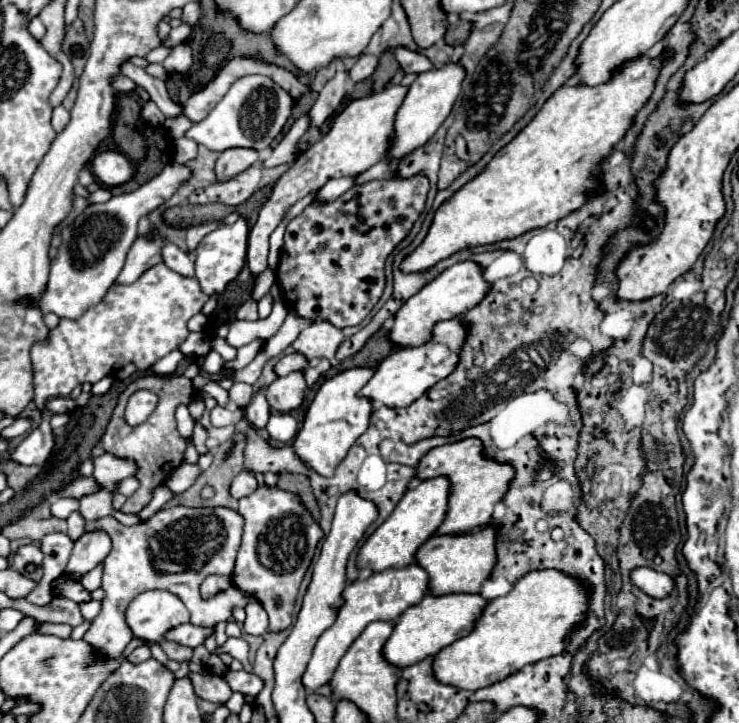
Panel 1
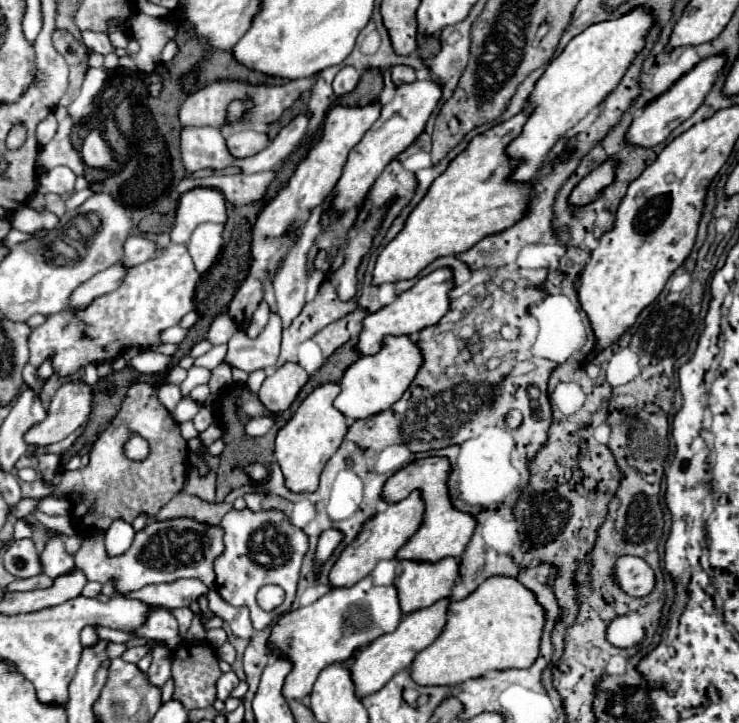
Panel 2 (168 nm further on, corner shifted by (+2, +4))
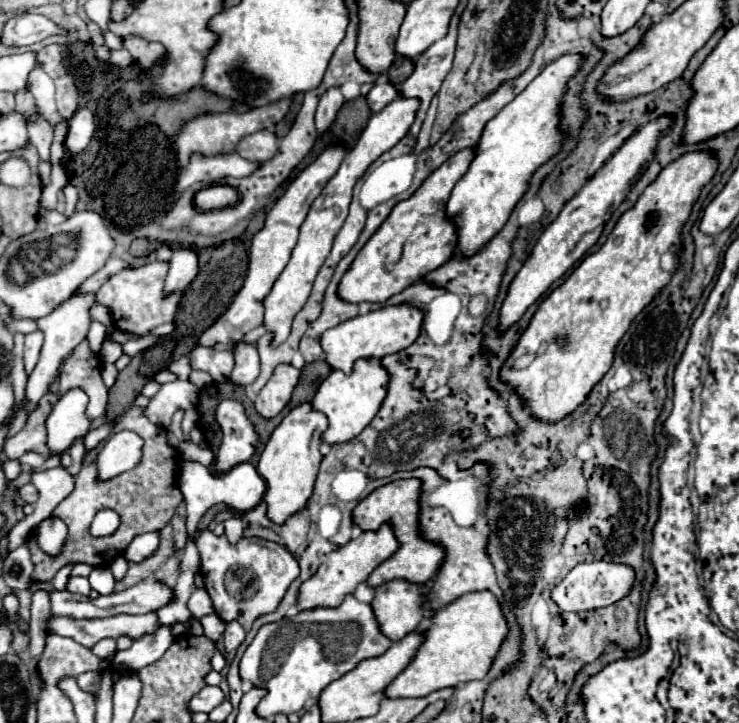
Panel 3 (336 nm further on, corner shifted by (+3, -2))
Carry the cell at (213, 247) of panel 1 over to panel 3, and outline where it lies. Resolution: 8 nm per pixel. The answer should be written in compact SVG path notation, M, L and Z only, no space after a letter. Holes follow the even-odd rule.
M176 247L166 277L166 293L184 291L198 275L198 253L192 247Z

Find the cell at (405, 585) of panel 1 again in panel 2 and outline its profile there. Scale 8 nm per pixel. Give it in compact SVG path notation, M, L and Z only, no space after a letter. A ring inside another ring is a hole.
M371 577L361 579L349 589L335 589L317 599L317 603L281 615L269 633L269 651L293 665L291 673L285 677L281 695L285 695L285 699L303 699L311 693L317 675L325 667L347 661L353 653L361 651L377 637L393 633L399 621L401 609L395 587L375 587Z

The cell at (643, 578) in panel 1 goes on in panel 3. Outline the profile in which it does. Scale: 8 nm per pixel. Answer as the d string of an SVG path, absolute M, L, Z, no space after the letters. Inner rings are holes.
M594 561L594 563L580 563L576 565L560 585L554 587L552 599L558 603L564 611L592 611L606 605L612 605L620 599L624 599L634 585L634 571L630 565L624 563L606 563L606 561Z

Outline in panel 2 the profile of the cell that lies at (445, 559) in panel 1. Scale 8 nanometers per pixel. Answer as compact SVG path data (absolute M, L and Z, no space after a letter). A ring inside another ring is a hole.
M447 557L441 559L437 563L417 563L417 561L397 561L395 563L395 579L393 579L393 587L397 587L397 597L399 597L399 605L401 605L401 613L413 613L425 607L431 607L433 603L437 603L439 599L449 597L451 587L457 579L457 559Z

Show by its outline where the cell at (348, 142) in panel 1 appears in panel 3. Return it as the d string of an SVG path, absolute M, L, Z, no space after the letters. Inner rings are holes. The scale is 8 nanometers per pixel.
M338 143L338 145L330 145L326 147L316 161L312 161L286 189L286 193L276 201L276 205L268 211L264 227L254 235L252 239L252 247L250 247L250 265L248 265L248 275L246 281L242 285L242 289L236 293L232 305L226 309L226 313L210 327L202 333L200 337L200 345L210 347L214 343L226 343L228 347L236 345L242 341L242 337L252 331L254 327L258 327L264 321L264 299L266 295L272 291L272 285L276 283L276 279L280 277L280 273L284 271L284 267L288 265L292 251L296 247L298 235L300 235L300 225L304 223L310 205L314 203L314 199L322 193L324 185L328 183L330 177L336 175L342 159L346 157L348 149Z

